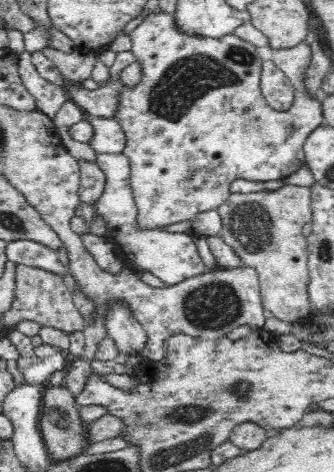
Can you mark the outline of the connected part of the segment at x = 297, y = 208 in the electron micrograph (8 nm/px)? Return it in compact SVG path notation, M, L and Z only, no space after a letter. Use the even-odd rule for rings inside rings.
M285 184L282 188L269 191L249 192L242 194L233 192L217 211L221 216L222 230L219 236L238 253L242 264L254 267L258 271L260 294L264 309L269 316L277 316L280 320L297 324L305 321L309 314L309 285L310 267L308 264L308 242L302 234L304 224L312 220L312 191L310 187Z

